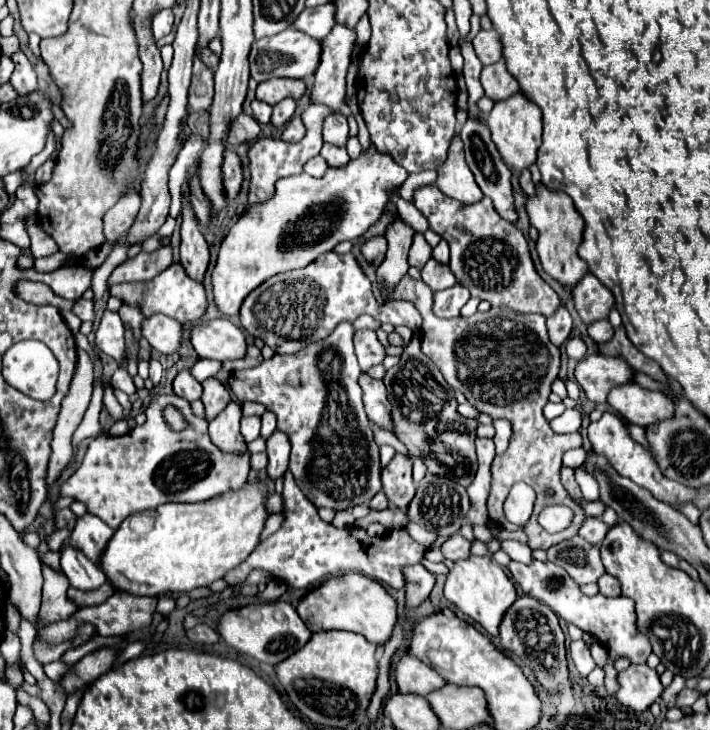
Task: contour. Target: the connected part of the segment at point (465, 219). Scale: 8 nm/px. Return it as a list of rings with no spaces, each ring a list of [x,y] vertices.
[[[436,184],[422,186],[414,192],[416,208],[428,218],[430,230],[438,232],[450,244],[450,270],[458,284],[470,290],[470,296],[488,300],[492,306],[506,306],[516,312],[528,314],[538,312],[550,316],[556,312],[560,298],[558,294],[538,276],[528,240],[510,222],[502,220],[488,196],[480,202],[462,206],[450,196],[442,194]]]

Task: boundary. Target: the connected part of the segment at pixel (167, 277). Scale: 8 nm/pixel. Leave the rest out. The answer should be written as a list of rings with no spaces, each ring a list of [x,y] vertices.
[[[172,264],[168,270],[164,270],[164,274],[158,274],[150,282],[130,282],[130,284],[126,282],[126,284],[112,286],[110,294],[120,298],[124,304],[138,306],[146,318],[150,318],[154,314],[166,314],[166,316],[182,322],[182,324],[200,320],[204,316],[204,312],[206,312],[206,306],[208,306],[202,284],[190,280],[186,276],[182,264]]]

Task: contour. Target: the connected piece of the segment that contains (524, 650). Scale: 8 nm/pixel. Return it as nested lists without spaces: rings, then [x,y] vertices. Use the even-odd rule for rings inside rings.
[[[520,596],[510,606],[510,610],[506,612],[500,624],[500,638],[502,638],[502,648],[514,654],[516,658],[524,660],[522,664],[528,666],[528,670],[532,670],[536,682],[540,682],[548,690],[548,694],[556,694],[562,684],[566,686],[570,684],[564,632],[558,624],[558,616],[542,602],[530,596]]]

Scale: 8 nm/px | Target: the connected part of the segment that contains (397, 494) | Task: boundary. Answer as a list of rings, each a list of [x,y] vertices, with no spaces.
[[[396,454],[392,462],[382,470],[382,490],[388,500],[406,510],[416,494],[416,482],[412,480],[412,458]]]

